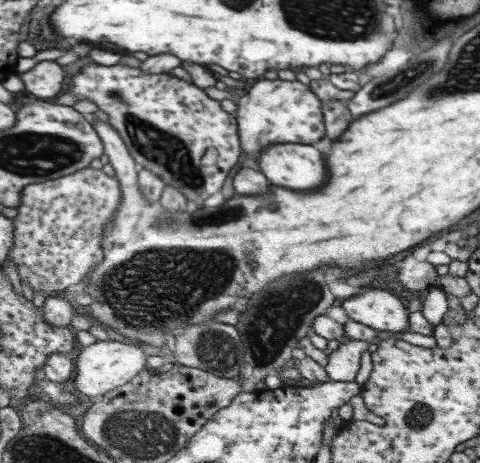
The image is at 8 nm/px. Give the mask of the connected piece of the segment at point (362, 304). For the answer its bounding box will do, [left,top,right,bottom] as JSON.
[340,290,408,332]

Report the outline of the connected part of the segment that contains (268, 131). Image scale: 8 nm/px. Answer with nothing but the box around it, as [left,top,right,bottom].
[232,80,325,167]

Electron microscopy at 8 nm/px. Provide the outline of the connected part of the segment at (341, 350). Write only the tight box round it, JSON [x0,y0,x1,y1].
[325,339,369,382]

